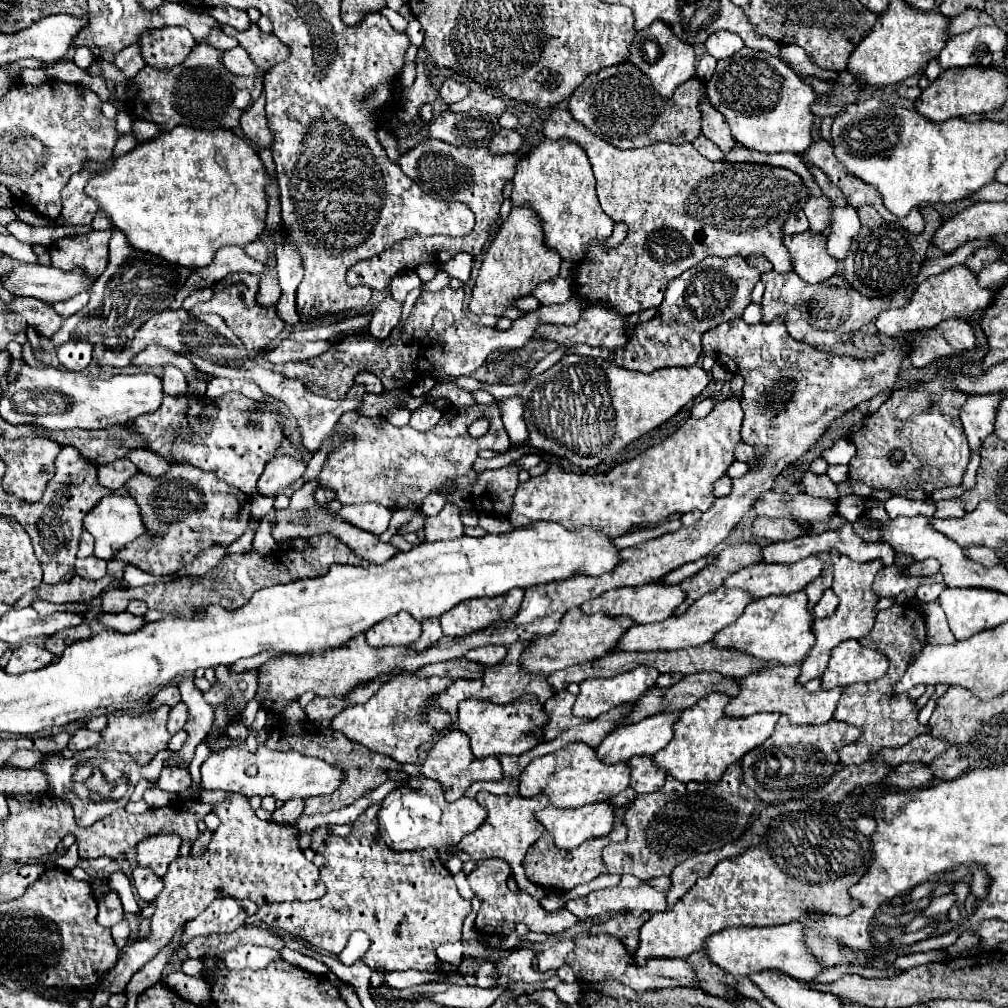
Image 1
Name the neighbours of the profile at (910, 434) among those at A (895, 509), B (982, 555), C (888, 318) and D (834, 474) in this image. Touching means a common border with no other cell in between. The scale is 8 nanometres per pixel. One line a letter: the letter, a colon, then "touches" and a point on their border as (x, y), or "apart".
A: touches (907, 497)
B: apart
C: apart
D: touches (848, 473)

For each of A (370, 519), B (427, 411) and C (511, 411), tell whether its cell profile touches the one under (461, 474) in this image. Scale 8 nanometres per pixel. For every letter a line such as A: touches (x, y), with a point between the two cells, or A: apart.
A: touches (371, 501)
B: touches (426, 430)
C: touches (504, 425)

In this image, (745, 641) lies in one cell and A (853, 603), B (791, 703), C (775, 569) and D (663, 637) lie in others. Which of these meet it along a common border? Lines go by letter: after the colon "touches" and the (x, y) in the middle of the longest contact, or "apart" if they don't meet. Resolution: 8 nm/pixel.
A: touches (814, 641)
B: touches (788, 665)
C: touches (777, 594)
D: touches (731, 622)

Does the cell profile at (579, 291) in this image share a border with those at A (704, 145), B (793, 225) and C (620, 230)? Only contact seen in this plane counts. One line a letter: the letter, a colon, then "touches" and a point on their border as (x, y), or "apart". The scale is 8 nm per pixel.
A: touches (702, 154)
B: touches (786, 219)
C: touches (624, 237)

